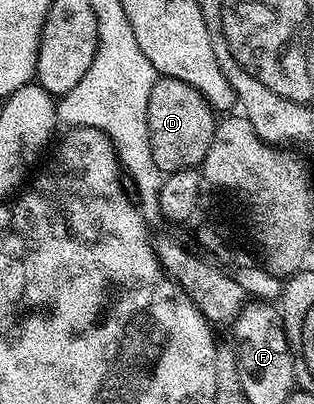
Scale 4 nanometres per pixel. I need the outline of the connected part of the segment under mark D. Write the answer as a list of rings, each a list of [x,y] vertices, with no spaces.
[[[159,77],[153,91],[149,91],[147,118],[153,163],[164,175],[202,166],[209,143],[213,143],[217,114],[201,91],[189,87],[189,83],[181,83],[181,79]]]

